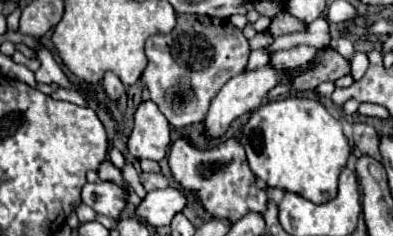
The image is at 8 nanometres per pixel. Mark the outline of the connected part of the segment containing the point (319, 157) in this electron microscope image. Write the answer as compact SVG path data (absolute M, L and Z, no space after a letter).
M286 97L264 103L252 111L238 139L258 179L268 187L298 193L312 203L326 203L336 195L338 175L352 151L340 121L332 117L320 101L306 97Z

